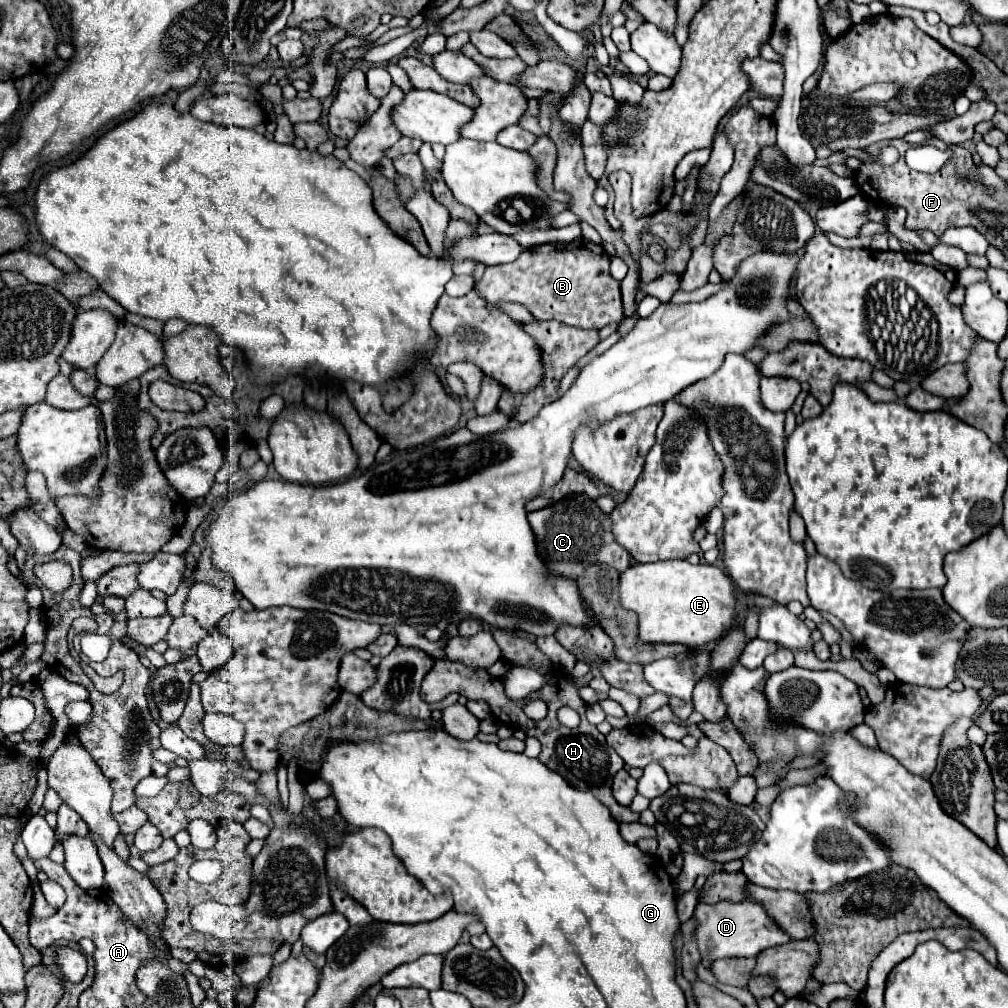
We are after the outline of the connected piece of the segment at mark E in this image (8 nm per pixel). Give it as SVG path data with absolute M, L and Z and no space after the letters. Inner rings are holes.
M666 560L654 564L634 564L620 574L620 604L638 614L638 642L706 646L722 638L734 618L734 584L712 564L690 564L686 560Z

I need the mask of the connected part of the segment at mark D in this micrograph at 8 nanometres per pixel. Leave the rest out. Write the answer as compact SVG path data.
M750 900L742 902L718 902L718 904L698 904L694 910L696 924L696 942L702 958L708 958L710 962L720 958L752 958L758 952L786 944L790 936L778 928L774 922L770 922L770 916L764 908L760 908L756 902Z

